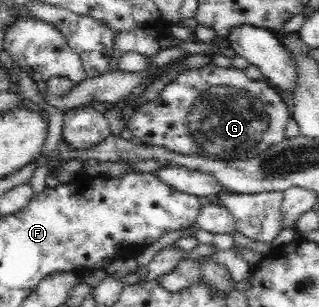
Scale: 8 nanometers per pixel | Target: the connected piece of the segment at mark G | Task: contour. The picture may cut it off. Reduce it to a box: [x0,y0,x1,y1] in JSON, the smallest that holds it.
[126,61,290,161]

